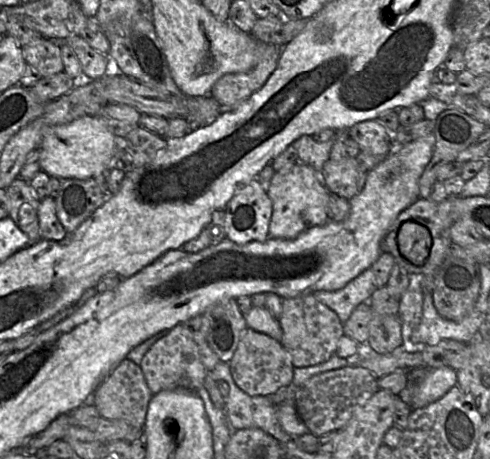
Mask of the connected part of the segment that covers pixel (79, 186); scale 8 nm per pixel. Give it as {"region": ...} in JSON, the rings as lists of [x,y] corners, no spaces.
{"region":[[[94,177],[85,180],[61,178],[60,190],[55,197],[57,217],[68,234],[71,234],[106,198]]]}

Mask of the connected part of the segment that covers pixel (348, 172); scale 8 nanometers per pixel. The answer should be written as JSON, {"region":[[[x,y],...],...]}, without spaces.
{"region":[[[348,156],[340,161],[328,159],[321,172],[330,193],[348,202],[357,194],[358,164],[356,158]]]}

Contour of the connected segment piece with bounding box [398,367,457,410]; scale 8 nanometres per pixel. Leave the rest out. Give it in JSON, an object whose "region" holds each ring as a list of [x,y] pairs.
{"region":[[[450,367],[427,369],[419,383],[412,385],[409,379],[406,388],[398,396],[415,410],[439,400],[456,385],[456,370]]]}

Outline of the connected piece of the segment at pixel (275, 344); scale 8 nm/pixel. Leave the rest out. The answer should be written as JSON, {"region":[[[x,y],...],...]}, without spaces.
{"region":[[[247,328],[229,362],[236,385],[250,396],[269,396],[293,381],[292,357],[283,344],[270,336]]]}

